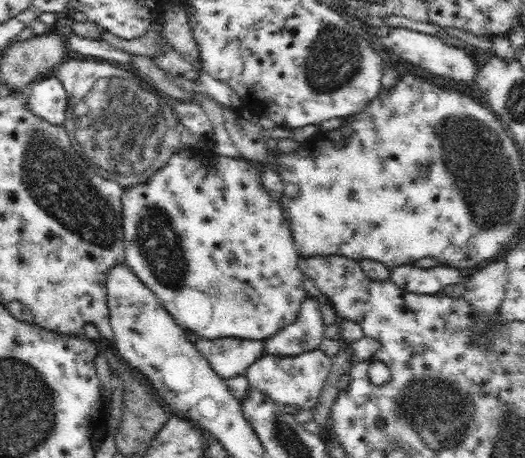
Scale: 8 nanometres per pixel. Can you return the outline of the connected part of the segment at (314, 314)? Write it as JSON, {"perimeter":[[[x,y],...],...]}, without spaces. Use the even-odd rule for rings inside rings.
{"perimeter":[[[305,296],[296,321],[264,340],[264,353],[288,357],[318,348],[327,327],[322,319],[323,301],[322,297]]]}

